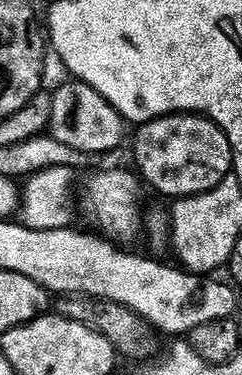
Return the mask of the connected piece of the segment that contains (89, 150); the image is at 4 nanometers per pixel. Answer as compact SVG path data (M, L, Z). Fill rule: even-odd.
M78 79L68 82L68 85L61 86L53 93L49 135L58 143L71 147L73 151L88 155L113 152L127 133L128 126L123 117L91 85Z

